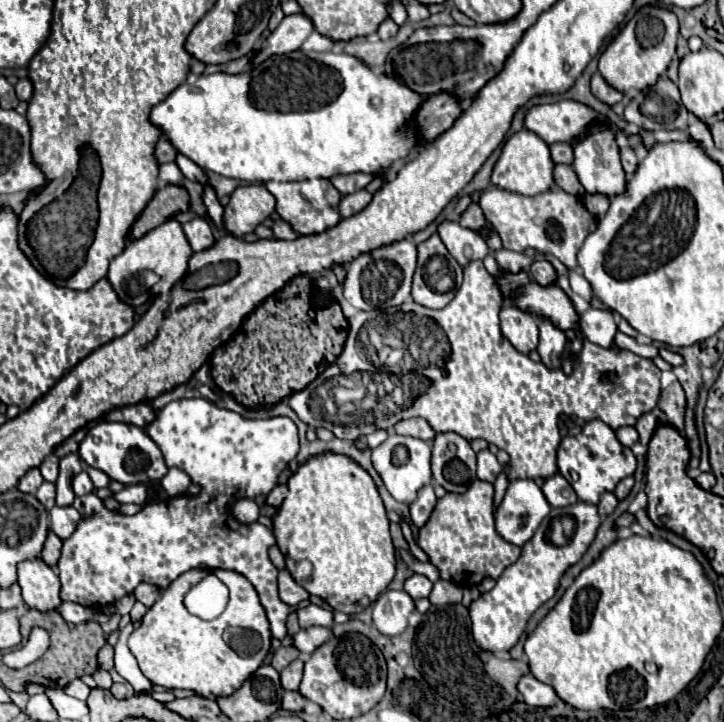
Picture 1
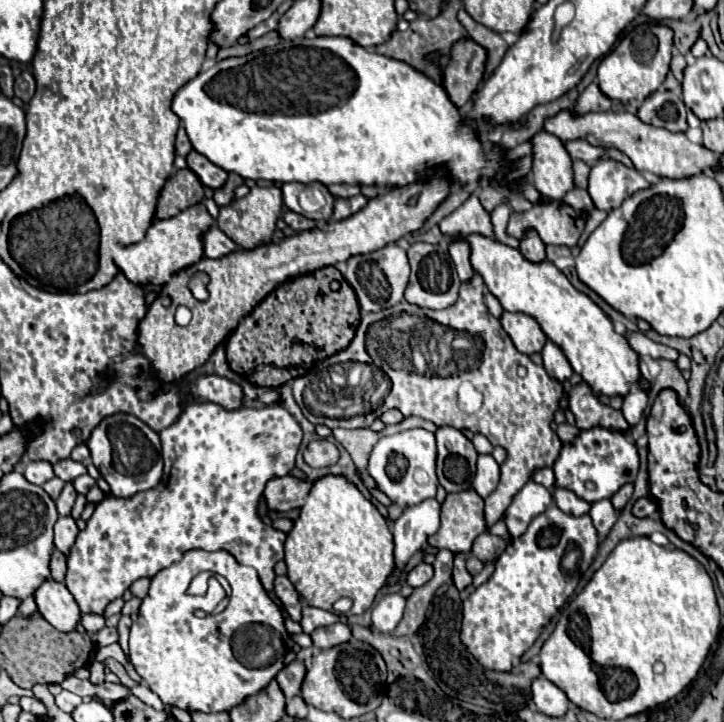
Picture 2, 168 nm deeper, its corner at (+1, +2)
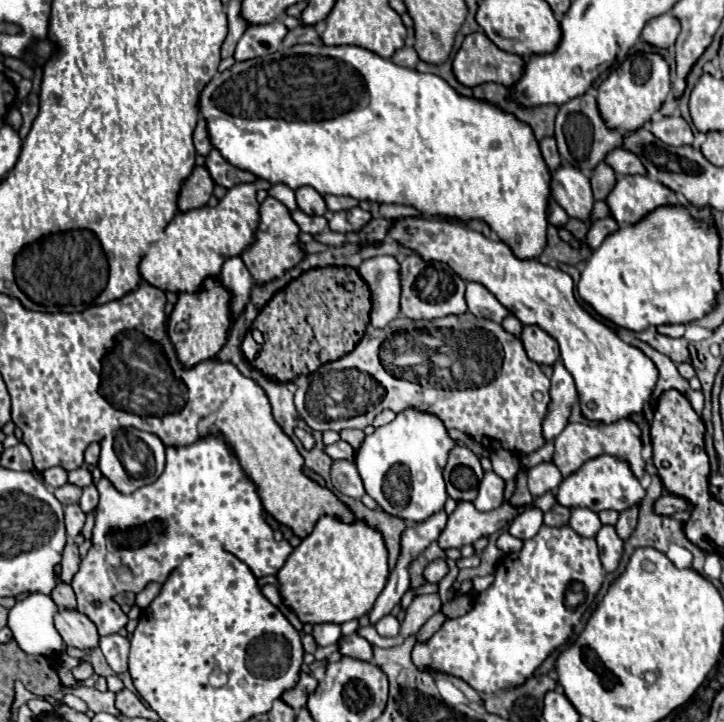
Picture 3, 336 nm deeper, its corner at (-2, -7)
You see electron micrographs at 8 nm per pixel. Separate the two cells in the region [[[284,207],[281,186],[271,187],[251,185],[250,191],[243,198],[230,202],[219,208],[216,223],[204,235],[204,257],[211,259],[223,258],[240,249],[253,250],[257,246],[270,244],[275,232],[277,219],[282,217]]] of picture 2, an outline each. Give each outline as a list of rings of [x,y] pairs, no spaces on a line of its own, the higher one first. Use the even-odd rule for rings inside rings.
[[[274,184],[271,187],[251,185],[250,191],[243,198],[230,202],[227,206],[219,208],[219,216],[216,218],[218,228],[226,236],[229,236],[237,247],[245,250],[253,250],[257,246],[270,244],[275,232],[277,219],[282,217],[284,207],[281,186]]]
[[[212,226],[204,235],[204,257],[211,259],[223,258],[223,256],[232,254],[238,250],[237,244],[226,236],[225,233],[217,227]]]

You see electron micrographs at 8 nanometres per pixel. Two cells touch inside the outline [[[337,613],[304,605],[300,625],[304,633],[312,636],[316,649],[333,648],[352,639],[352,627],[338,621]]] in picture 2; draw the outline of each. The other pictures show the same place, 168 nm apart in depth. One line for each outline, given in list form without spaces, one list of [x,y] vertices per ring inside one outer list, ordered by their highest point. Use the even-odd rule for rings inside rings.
[[[305,604],[302,608],[300,625],[304,633],[311,635],[314,630],[332,626],[338,620],[339,615],[337,613],[321,610],[321,608],[313,608]]]
[[[338,621],[332,626],[314,630],[310,636],[312,636],[312,644],[316,649],[333,648],[333,646],[351,641],[352,627]]]

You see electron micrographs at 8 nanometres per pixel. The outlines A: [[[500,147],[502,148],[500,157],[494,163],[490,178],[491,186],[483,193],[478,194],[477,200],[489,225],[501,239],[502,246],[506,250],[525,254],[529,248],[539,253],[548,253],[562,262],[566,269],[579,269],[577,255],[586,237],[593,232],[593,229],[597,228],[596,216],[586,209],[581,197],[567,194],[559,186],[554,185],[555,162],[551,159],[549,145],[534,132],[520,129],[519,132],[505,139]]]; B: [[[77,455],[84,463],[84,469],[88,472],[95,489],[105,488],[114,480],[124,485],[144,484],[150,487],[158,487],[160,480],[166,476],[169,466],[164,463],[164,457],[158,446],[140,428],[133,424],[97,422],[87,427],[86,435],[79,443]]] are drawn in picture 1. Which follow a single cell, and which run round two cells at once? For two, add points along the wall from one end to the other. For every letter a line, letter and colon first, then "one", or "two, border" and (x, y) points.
A: two, border (491, 186), (530, 196), (553, 186)
B: two, border (84, 466), (95, 467), (103, 471), (112, 480)

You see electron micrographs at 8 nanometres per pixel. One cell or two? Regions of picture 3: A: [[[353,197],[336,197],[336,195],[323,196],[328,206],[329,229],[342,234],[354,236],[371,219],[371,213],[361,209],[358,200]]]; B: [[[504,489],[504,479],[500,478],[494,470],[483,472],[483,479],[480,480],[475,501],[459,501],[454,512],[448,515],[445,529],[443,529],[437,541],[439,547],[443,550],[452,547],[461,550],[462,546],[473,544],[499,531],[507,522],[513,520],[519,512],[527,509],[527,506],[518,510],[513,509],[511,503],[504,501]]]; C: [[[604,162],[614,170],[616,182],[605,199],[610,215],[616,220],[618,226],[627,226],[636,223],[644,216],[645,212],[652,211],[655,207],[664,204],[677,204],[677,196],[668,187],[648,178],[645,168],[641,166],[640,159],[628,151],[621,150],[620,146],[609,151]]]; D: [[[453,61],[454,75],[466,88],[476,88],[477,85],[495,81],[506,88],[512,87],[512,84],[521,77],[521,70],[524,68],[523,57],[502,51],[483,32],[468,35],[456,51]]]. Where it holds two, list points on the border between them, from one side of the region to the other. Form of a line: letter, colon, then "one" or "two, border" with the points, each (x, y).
A: two, border (357, 206), (336, 210), (328, 214)
B: two, border (473, 502), (479, 510), (490, 510), (504, 502)
C: two, border (645, 173), (631, 174), (617, 176)
D: one

